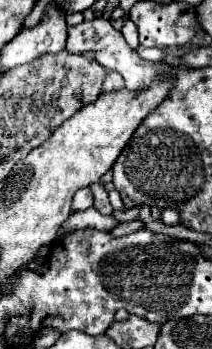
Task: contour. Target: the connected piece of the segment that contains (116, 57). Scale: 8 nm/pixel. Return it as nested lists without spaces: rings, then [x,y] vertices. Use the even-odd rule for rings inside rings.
[[[94,17],[92,21],[82,21],[80,25],[69,27],[66,49],[73,54],[81,54],[82,51],[96,51],[96,61],[102,67],[108,67],[108,69],[118,71],[124,77],[128,89],[144,89],[144,87],[148,87],[152,83],[152,79],[156,75],[168,73],[168,65],[150,63],[150,61],[140,59],[138,53],[126,45],[126,41],[120,35],[120,31],[116,31],[110,25],[110,21],[100,19],[100,17]]]

